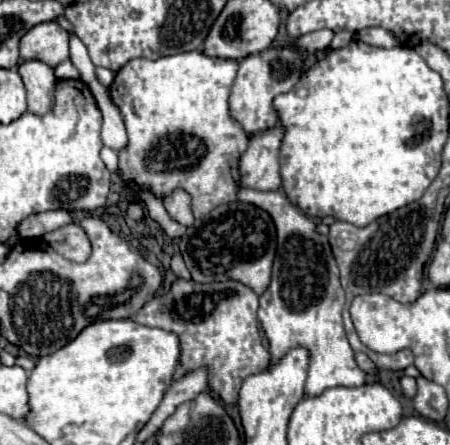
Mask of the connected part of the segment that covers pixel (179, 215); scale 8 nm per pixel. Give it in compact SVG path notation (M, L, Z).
M184 190L172 192L162 202L164 202L164 206L166 206L172 220L176 220L176 222L180 222L184 226L194 224L194 216L192 216L192 210L190 210L190 196L184 194Z

